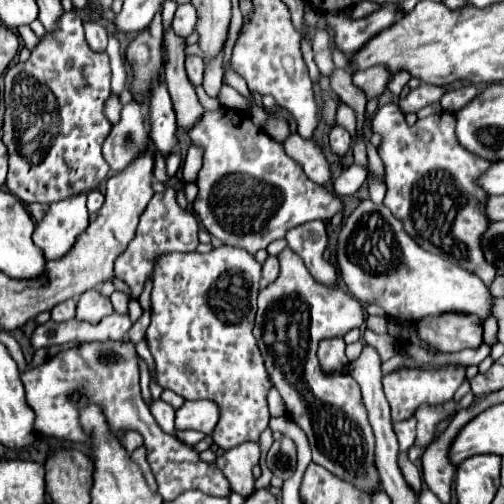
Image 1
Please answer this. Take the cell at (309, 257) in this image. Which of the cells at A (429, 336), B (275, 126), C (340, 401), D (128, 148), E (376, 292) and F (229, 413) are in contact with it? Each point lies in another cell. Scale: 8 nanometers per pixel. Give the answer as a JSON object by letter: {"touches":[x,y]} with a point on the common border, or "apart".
{"A":"apart","B":"apart","C":{"touches":[309,270]},"D":"apart","E":{"touches":[339,274]},"F":"apart"}

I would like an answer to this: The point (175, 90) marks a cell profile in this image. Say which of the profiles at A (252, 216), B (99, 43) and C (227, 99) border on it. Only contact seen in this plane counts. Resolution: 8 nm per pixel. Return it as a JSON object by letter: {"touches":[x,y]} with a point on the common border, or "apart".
{"A":{"touches":[196,121]},"B":"apart","C":"apart"}

